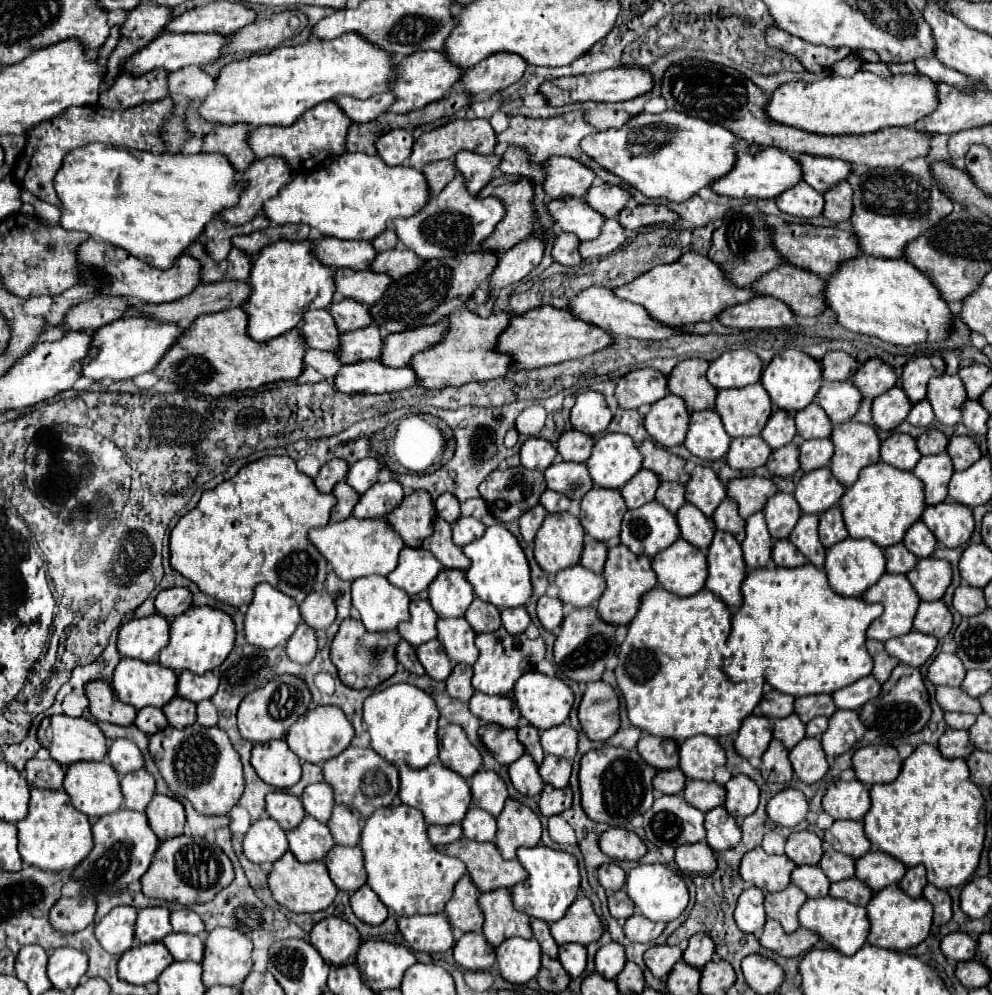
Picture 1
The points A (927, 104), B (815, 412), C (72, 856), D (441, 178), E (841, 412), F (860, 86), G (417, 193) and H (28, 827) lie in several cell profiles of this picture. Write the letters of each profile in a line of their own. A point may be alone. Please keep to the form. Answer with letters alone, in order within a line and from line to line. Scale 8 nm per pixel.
A F
B
C H
D
E
G

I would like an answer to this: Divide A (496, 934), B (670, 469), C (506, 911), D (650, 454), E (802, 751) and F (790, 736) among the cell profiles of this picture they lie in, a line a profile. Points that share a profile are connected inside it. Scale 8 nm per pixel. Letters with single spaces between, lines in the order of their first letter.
A C
B D
E
F

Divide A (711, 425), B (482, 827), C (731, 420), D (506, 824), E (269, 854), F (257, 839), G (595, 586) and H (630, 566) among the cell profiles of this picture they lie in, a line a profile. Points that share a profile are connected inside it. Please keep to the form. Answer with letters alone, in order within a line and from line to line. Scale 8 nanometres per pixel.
A
B
C
D
E F
G
H

